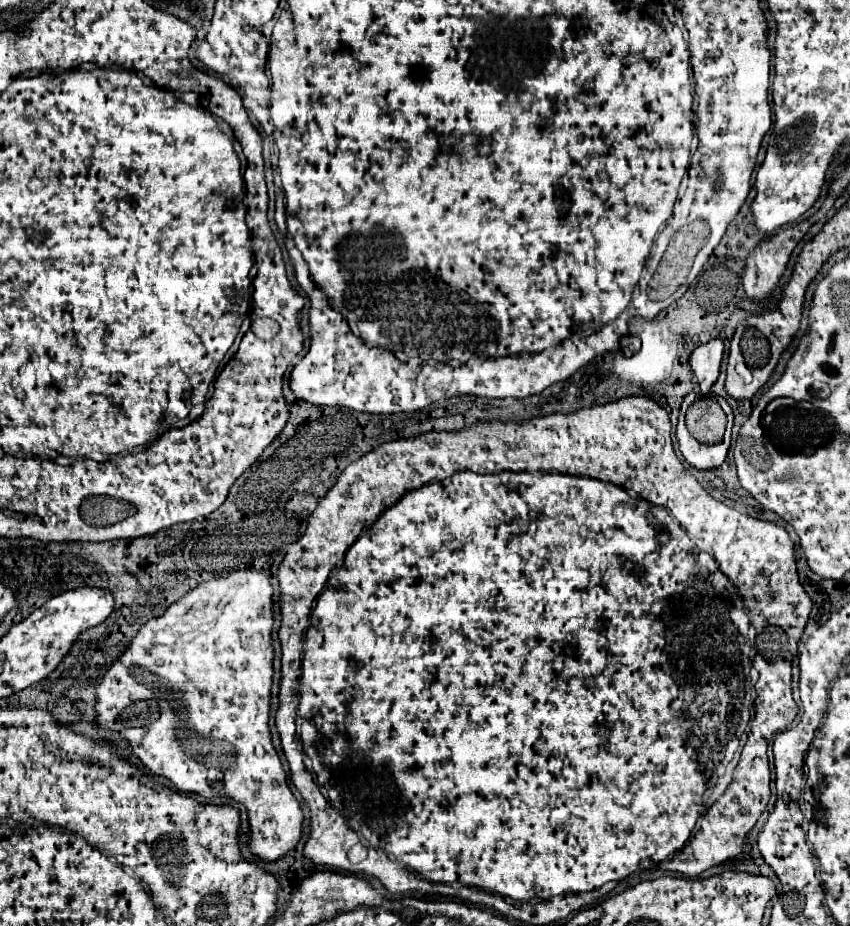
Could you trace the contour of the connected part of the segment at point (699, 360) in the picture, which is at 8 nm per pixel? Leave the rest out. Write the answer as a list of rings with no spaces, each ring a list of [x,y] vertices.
[[[720,337],[696,347],[694,353],[690,355],[690,367],[694,371],[702,395],[706,395],[714,385],[714,381],[718,379],[722,355],[724,355],[724,341]]]

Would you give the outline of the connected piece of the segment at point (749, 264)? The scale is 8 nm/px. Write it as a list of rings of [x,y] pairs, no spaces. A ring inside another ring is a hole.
[[[806,219],[804,223],[780,229],[768,239],[762,239],[750,251],[742,271],[742,285],[750,299],[762,299],[776,287],[794,247],[810,229],[810,225],[810,219]]]

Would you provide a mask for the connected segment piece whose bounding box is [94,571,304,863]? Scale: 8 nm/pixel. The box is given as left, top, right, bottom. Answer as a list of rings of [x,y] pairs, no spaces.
[[[236,571],[230,573],[228,577],[218,577],[218,579],[208,579],[198,583],[190,593],[174,601],[164,615],[150,619],[140,627],[136,637],[128,643],[126,651],[108,667],[104,673],[102,681],[96,687],[96,723],[100,723],[104,729],[118,731],[122,739],[126,739],[132,747],[132,755],[138,757],[152,773],[168,777],[178,791],[182,793],[196,793],[206,799],[216,799],[216,797],[228,797],[236,803],[242,803],[248,811],[248,823],[250,823],[250,833],[248,833],[248,849],[262,861],[272,863],[284,857],[288,851],[292,851],[300,837],[302,837],[302,821],[304,813],[300,809],[300,803],[292,795],[288,783],[286,783],[286,773],[282,769],[280,757],[272,745],[270,737],[270,693],[272,693],[272,677],[274,677],[274,647],[272,647],[272,623],[274,623],[274,589],[270,585],[270,579],[258,571]]]

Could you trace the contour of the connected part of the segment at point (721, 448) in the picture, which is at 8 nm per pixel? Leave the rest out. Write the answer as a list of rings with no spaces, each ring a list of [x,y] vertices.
[[[680,413],[678,417],[678,427],[676,427],[676,437],[678,437],[678,449],[682,453],[682,457],[696,469],[700,471],[706,471],[706,469],[718,469],[724,459],[726,459],[726,453],[728,453],[728,447],[730,447],[730,427],[732,423],[728,425],[726,429],[726,435],[724,435],[724,441],[720,441],[718,445],[700,445],[700,441],[696,441],[686,425],[684,425],[684,417]]]

